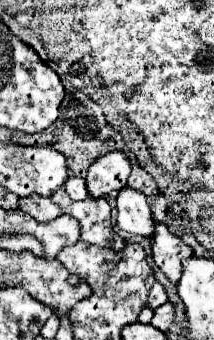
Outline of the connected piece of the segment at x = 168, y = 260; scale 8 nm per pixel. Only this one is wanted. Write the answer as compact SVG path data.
M156 224L154 240L152 240L152 254L156 266L170 278L172 284L178 284L182 276L182 260L190 258L194 250L186 246L178 236L174 236L168 226Z

